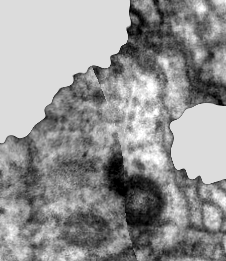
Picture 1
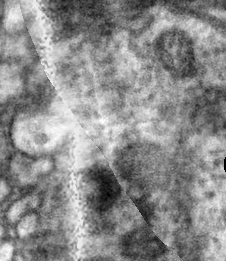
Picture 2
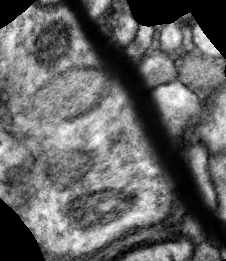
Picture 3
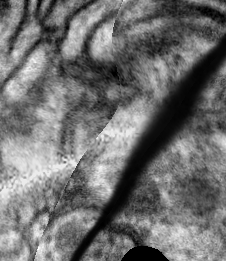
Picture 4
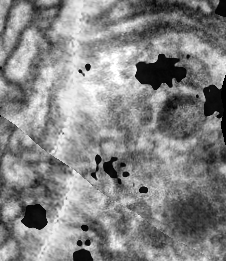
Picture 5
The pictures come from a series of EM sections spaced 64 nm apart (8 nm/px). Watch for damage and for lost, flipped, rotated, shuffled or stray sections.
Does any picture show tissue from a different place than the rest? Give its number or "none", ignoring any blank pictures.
none

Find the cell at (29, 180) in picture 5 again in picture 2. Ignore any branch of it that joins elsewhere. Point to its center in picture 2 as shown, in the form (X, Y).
(29, 172)

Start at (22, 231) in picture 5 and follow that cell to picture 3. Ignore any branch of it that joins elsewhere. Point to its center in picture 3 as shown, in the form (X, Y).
(126, 27)

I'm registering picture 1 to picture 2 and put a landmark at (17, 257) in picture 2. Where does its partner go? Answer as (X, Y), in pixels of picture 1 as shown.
(220, 251)

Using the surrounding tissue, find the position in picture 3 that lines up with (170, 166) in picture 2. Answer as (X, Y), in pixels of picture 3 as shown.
(39, 112)

